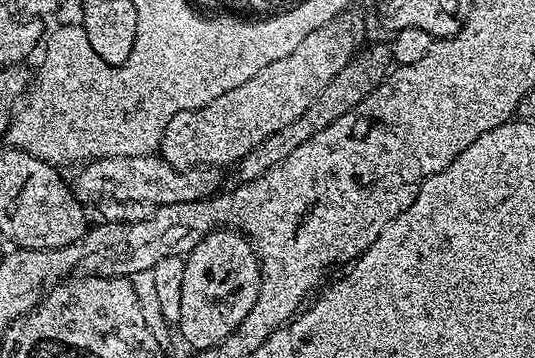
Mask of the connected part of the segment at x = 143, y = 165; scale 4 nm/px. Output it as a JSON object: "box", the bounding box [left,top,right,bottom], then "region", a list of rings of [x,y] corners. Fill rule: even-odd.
{"box":[72,153,223,208],"region":[[[158,153],[140,157],[95,159],[83,167],[86,168],[72,179],[72,190],[74,196],[86,205],[94,202],[97,204],[105,198],[119,199],[125,203],[144,201],[155,208],[180,205],[197,199],[209,199],[211,195],[219,194],[223,186],[221,185],[223,172],[219,168],[193,167],[190,171],[181,171],[168,165],[168,161],[164,161]]]}

